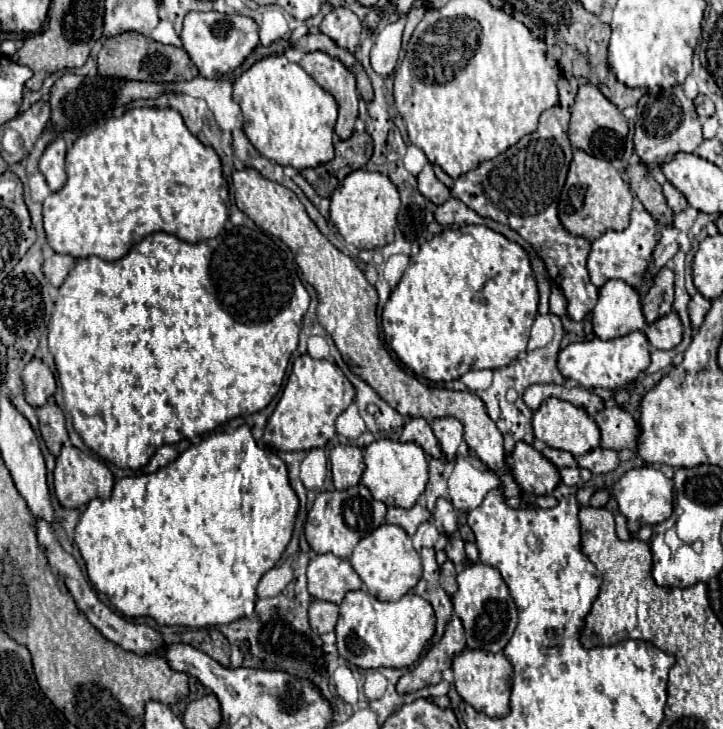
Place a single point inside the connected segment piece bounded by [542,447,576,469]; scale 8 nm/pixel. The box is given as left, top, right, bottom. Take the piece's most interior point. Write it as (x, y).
(560, 458)

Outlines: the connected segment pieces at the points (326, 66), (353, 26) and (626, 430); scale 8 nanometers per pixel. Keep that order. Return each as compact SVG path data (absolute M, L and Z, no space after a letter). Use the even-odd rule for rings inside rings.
M322 51L306 53L300 59L300 65L338 101L338 123L334 131L340 139L348 139L354 133L354 123L358 119L360 95L356 91L356 77L344 63L340 63L340 59L332 59Z
M334 7L322 19L318 29L330 39L334 39L340 47L346 47L348 51L354 53L362 33L362 21L348 7Z
M618 405L604 407L596 411L594 421L598 423L602 431L602 441L600 441L602 447L614 449L614 451L620 451L620 449L636 451L638 425L636 425L636 419L628 411L624 411Z

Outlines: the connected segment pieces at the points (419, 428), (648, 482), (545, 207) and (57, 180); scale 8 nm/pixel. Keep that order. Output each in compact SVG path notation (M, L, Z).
M412 419L410 423L406 423L404 431L400 435L400 441L412 441L412 443L420 445L424 449L424 453L434 459L444 457L440 451L440 441L434 437L432 427L426 419Z
M644 465L640 469L628 471L614 487L612 493L618 501L618 509L628 519L628 529L638 531L642 525L656 525L666 521L672 515L672 481L664 477L664 473L652 465Z
M560 105L544 111L534 133L522 137L514 147L500 153L496 159L490 159L474 171L458 177L450 193L478 215L508 225L524 241L528 241L544 261L552 281L562 289L568 301L568 317L574 321L584 321L598 301L598 287L592 285L586 269L592 243L564 231L564 225L558 219L560 191L574 155L574 149L566 137L568 121L570 111Z
M56 137L40 157L40 171L46 177L50 191L58 191L66 183L64 157L66 157L66 143L62 137Z

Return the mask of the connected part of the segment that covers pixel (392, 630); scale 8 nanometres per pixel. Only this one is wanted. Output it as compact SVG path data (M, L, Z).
M348 591L340 605L340 619L336 623L336 647L348 663L360 669L376 667L410 667L434 635L434 611L426 599L406 593L402 599L390 603L372 597L368 591Z

